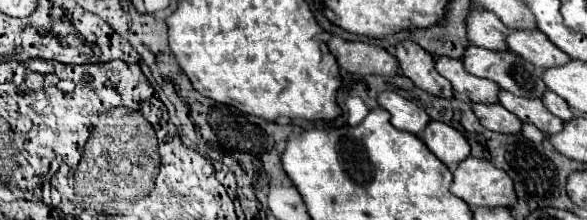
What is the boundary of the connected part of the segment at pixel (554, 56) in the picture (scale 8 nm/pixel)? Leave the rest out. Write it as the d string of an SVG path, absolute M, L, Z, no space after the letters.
M512 30L506 38L512 52L520 54L524 60L532 62L536 68L558 66L568 60L568 56L554 46L540 30Z

